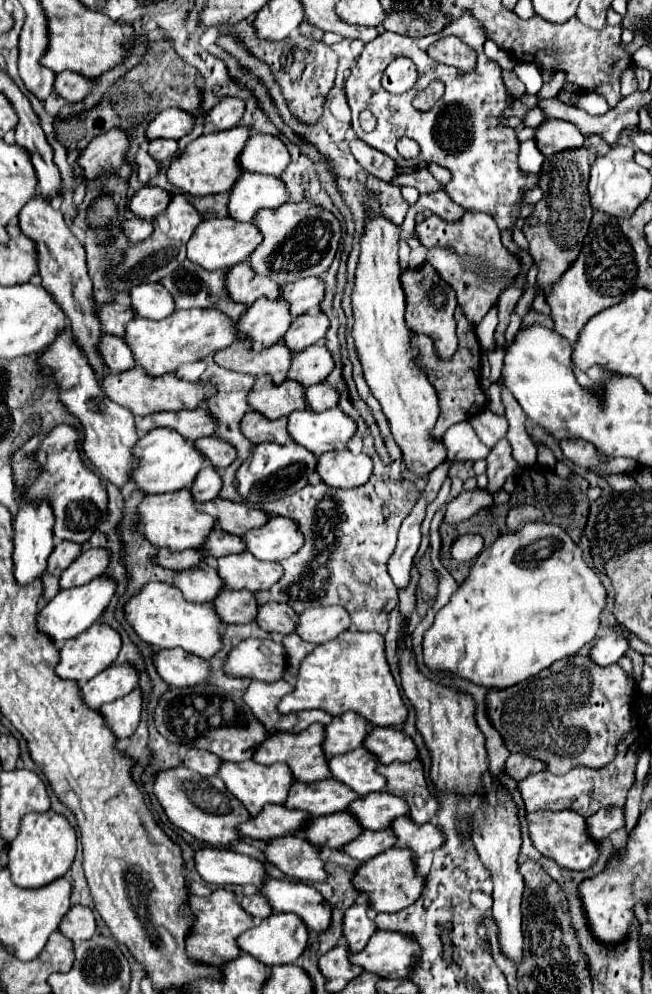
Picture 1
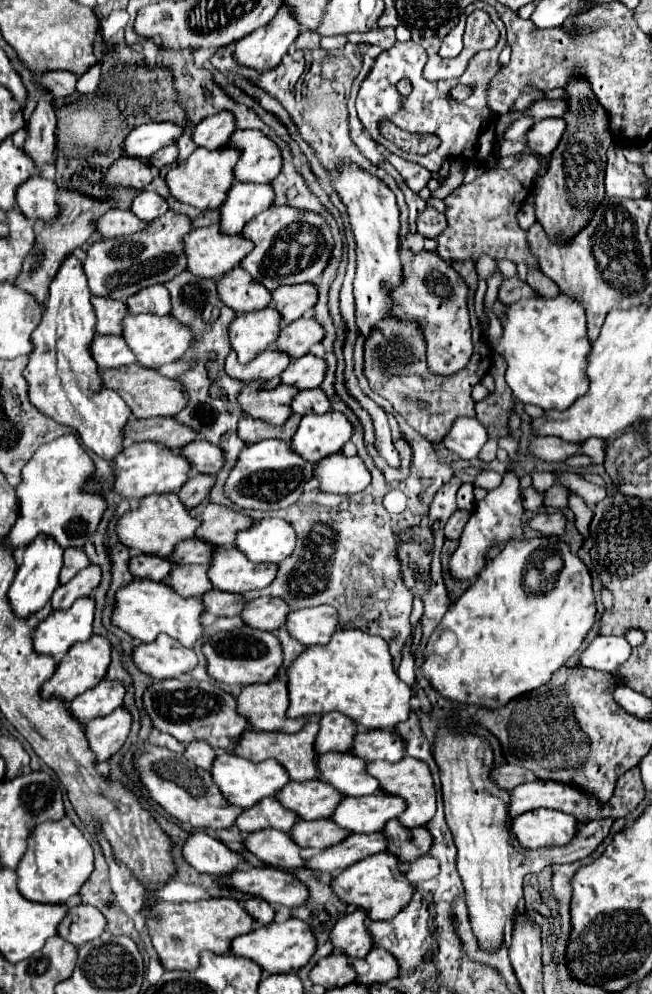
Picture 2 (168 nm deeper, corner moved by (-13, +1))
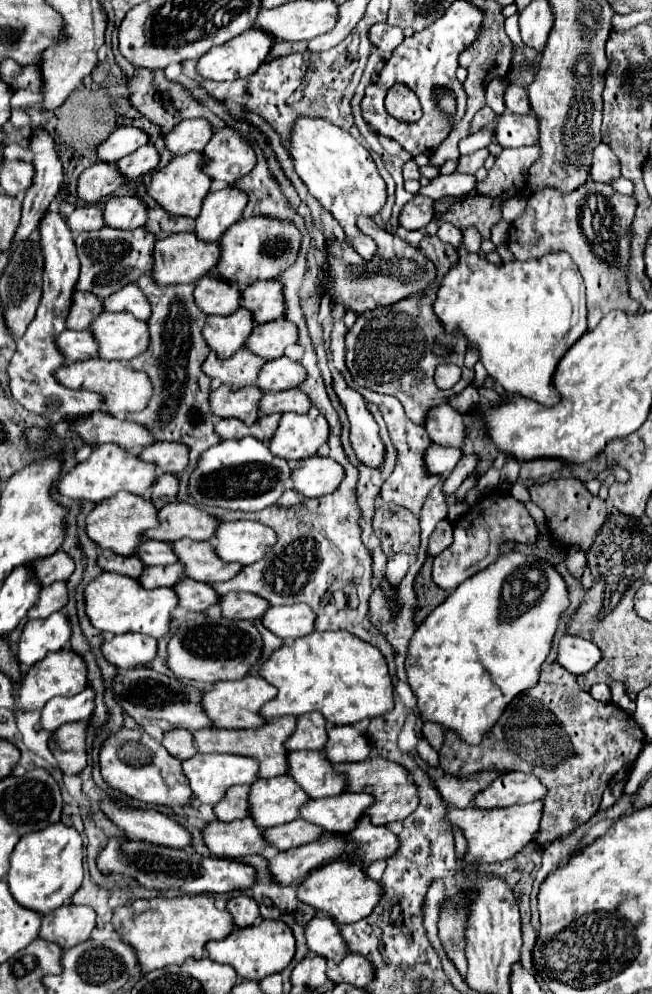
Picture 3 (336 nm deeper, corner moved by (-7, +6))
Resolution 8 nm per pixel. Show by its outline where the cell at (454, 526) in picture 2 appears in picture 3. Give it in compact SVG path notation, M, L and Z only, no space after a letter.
M448 519L440 521L434 529L434 533L430 535L430 541L428 541L428 555L436 557L442 553L442 549L446 549L448 545L452 543L452 525Z

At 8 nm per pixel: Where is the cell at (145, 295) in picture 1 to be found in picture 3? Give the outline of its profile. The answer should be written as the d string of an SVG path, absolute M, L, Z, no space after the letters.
M134 283L124 285L124 289L112 293L112 297L106 297L102 303L104 303L104 311L128 311L142 321L146 321L150 313L148 299L140 293L140 289L136 289Z

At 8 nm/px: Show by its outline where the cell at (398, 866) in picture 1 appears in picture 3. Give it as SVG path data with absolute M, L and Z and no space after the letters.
M340 859L312 869L308 877L298 885L296 893L302 903L314 907L316 911L328 913L338 925L368 917L368 913L372 913L372 909L376 907L376 901L380 901L380 885L364 875L364 869L356 865L356 859Z

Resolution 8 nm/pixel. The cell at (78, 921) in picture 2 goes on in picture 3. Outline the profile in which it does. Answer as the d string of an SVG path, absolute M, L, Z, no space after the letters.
M62 905L60 909L56 909L56 913L42 917L38 937L56 943L62 949L70 949L72 945L84 943L90 937L94 919L94 909L88 909L86 905Z

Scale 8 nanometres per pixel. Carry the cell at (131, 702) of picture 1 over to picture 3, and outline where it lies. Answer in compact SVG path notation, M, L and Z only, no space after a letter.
M68 723L56 729L48 741L48 749L58 761L64 775L78 775L86 767L86 729L82 723Z

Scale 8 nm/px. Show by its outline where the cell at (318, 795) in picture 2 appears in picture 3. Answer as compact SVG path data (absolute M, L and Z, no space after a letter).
M290 777L258 779L250 785L248 813L260 829L268 829L296 819L304 801L308 797L304 797L304 791Z

